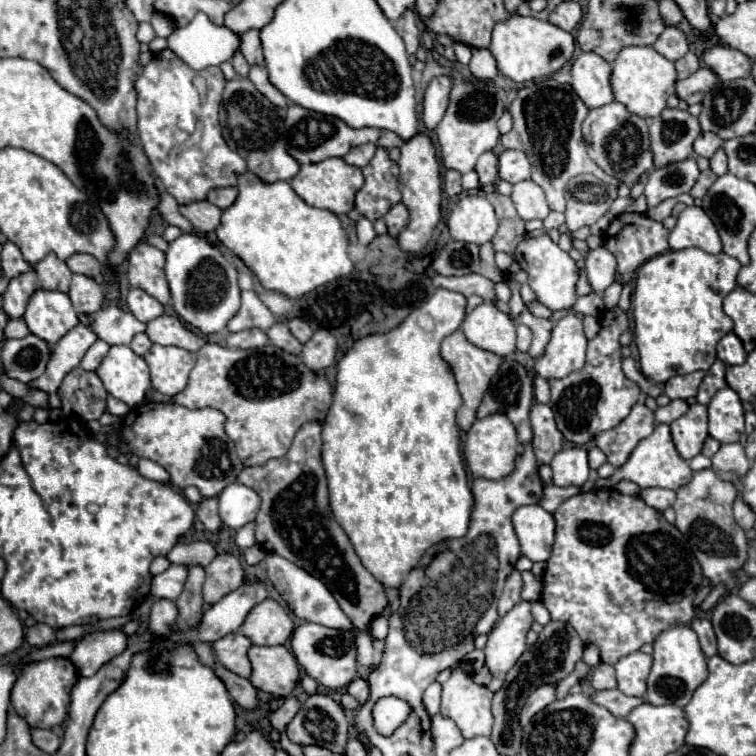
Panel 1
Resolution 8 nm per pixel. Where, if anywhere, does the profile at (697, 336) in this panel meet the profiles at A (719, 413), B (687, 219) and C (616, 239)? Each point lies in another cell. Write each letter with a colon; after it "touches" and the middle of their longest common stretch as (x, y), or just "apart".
A: apart
B: touches (696, 247)
C: touches (648, 259)

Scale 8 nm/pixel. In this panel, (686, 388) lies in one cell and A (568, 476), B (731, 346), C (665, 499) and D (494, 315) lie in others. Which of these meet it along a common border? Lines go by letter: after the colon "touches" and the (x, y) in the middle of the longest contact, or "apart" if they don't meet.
A: apart
B: apart
C: apart
D: apart

